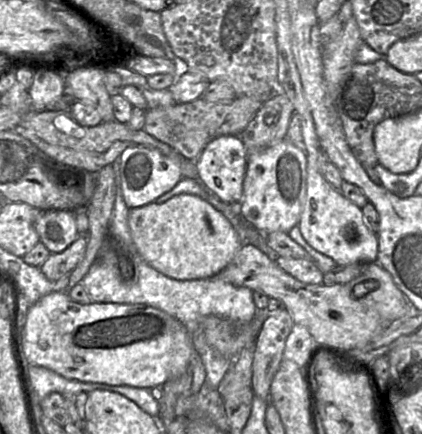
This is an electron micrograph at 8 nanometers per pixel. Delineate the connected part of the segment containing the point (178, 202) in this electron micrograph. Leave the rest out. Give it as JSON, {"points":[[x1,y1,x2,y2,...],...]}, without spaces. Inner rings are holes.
{"points":[[180,194,162,204,150,203,129,211,133,242,145,262,170,278,189,281,213,277,222,271,242,246,229,220,196,195]]}

